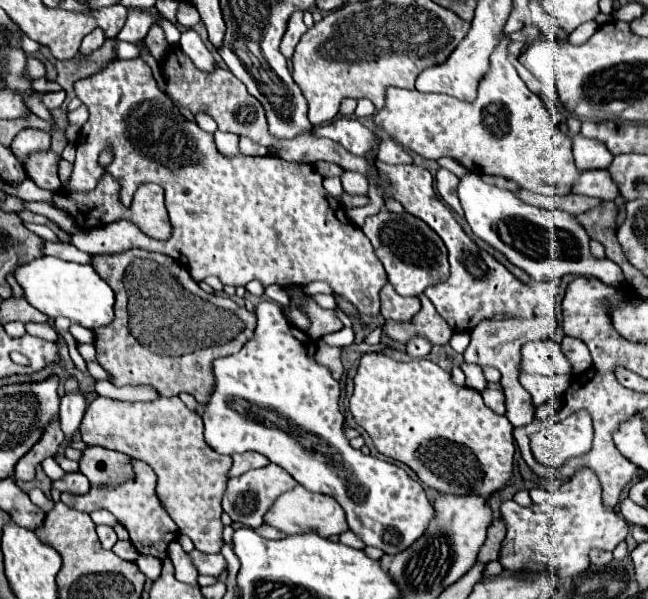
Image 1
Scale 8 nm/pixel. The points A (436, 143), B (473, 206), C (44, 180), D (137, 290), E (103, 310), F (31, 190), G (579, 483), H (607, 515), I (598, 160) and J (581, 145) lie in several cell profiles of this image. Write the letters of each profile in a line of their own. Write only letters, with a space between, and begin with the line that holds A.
A
B
C
D
E
F
G H
I J

